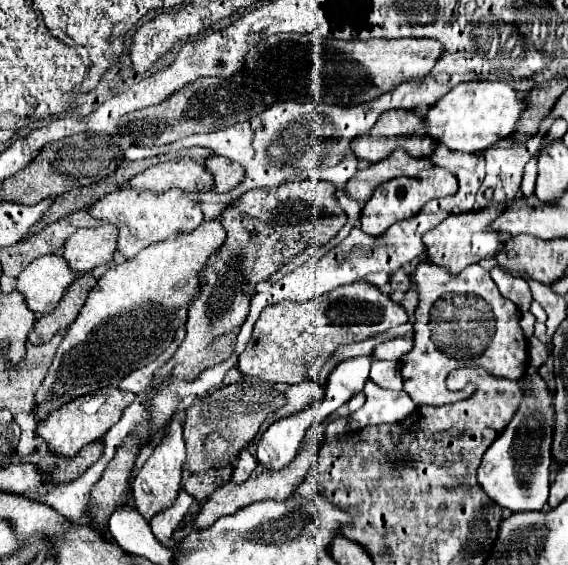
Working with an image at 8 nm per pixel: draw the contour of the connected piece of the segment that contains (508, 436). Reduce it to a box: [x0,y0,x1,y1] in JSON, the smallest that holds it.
[478,367,552,511]

